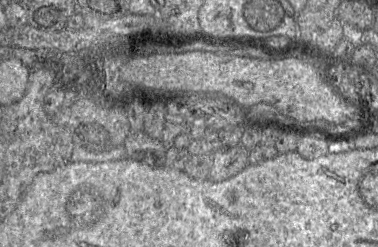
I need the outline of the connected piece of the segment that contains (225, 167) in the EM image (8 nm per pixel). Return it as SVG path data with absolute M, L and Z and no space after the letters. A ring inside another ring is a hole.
M241 144L219 148L213 153L214 162L208 176L208 179L213 182L229 179L249 164L249 150Z

